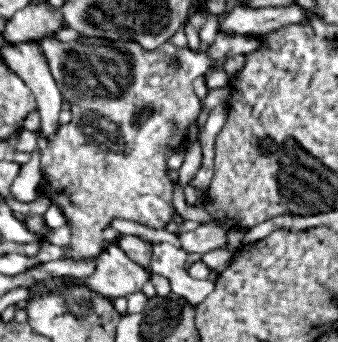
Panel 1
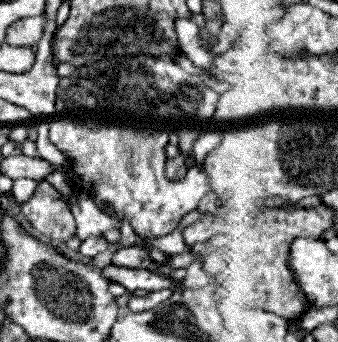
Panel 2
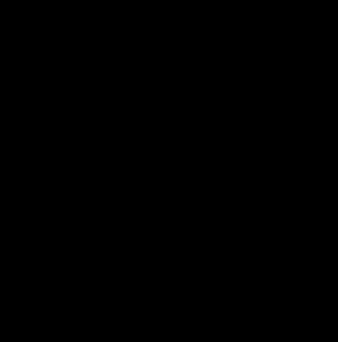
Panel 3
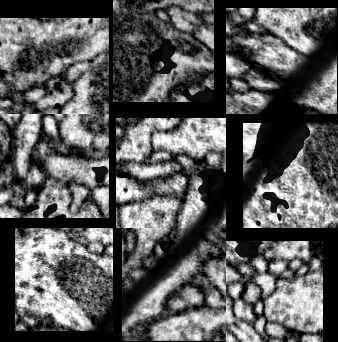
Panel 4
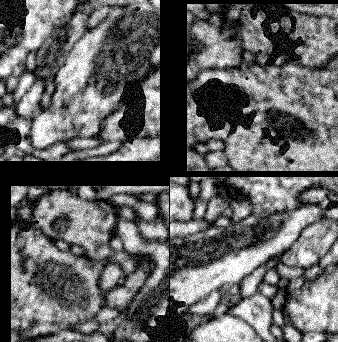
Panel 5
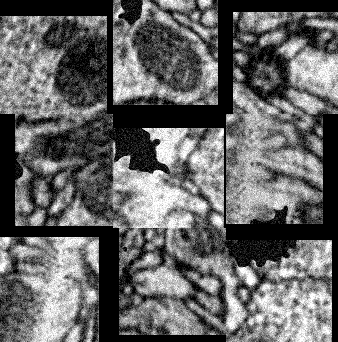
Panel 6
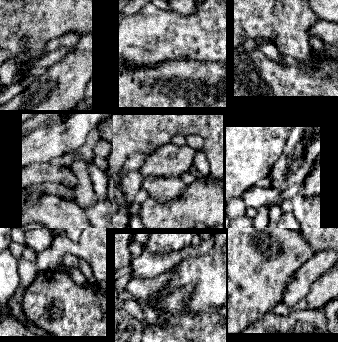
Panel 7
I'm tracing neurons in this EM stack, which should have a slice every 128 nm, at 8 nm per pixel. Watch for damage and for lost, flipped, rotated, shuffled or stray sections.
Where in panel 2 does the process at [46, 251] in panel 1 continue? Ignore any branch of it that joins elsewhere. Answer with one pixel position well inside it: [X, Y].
[96, 245]

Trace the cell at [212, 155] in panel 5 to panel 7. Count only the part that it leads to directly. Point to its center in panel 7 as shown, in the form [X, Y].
[201, 163]

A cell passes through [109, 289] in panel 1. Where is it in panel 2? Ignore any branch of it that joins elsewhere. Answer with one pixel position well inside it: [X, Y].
[132, 279]

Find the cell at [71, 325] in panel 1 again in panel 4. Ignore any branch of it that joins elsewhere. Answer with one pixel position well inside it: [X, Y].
[57, 279]

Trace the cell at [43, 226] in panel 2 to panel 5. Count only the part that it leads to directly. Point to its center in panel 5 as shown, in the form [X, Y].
[61, 213]

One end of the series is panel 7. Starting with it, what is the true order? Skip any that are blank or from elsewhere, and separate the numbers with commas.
7, 5, 4, 6, 2, 1

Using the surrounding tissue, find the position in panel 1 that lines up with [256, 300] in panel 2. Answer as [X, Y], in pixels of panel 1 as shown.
[255, 316]

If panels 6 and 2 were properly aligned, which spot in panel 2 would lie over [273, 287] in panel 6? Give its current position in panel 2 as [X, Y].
[268, 70]

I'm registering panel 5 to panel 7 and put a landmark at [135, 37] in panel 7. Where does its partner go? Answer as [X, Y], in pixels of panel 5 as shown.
[124, 31]

